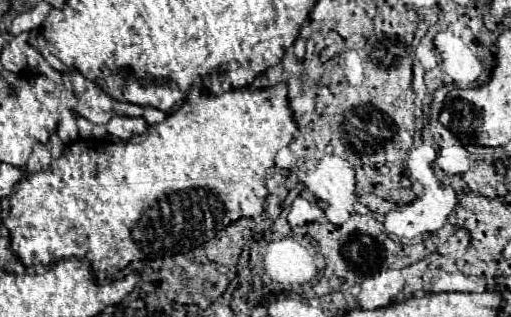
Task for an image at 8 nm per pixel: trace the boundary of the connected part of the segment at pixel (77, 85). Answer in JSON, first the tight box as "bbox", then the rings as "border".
{"bbox":[63,67,87,93],"border":[[[71,67],[67,73],[63,73],[63,83],[69,83],[71,91],[81,93],[81,91],[85,91],[85,83],[87,83],[87,79],[85,79],[75,67]]]}

